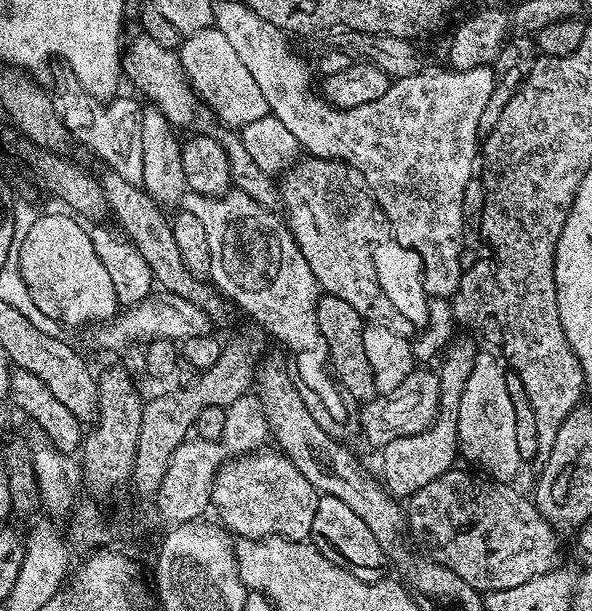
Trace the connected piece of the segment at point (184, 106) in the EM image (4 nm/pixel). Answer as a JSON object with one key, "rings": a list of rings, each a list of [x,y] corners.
{"rings":[[[139,31],[136,34],[128,45],[126,42],[123,53],[123,71],[126,80],[131,80],[151,100],[148,102],[170,119],[172,126],[193,124],[199,117],[201,100],[187,80],[186,72],[179,62],[178,52],[161,47],[161,44],[151,39],[145,32]]]}

